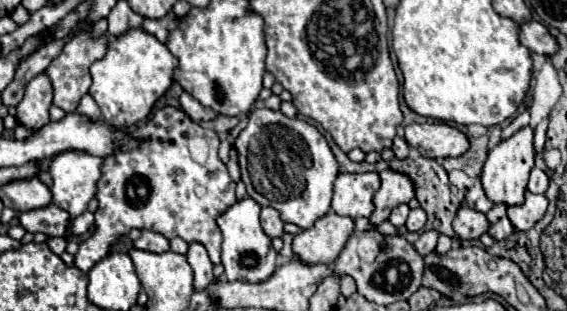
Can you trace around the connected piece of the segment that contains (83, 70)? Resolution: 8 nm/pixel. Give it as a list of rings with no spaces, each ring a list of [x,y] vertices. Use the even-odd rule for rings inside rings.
[[[91,29],[75,31],[73,37],[69,39],[69,43],[65,43],[61,55],[57,55],[57,59],[53,59],[53,63],[45,69],[45,75],[53,83],[53,93],[55,93],[53,105],[55,107],[61,107],[67,113],[77,109],[81,95],[87,95],[87,91],[91,87],[91,75],[89,75],[91,63],[105,57],[105,43],[109,43],[109,37],[105,37],[105,35],[103,37],[91,37]]]

